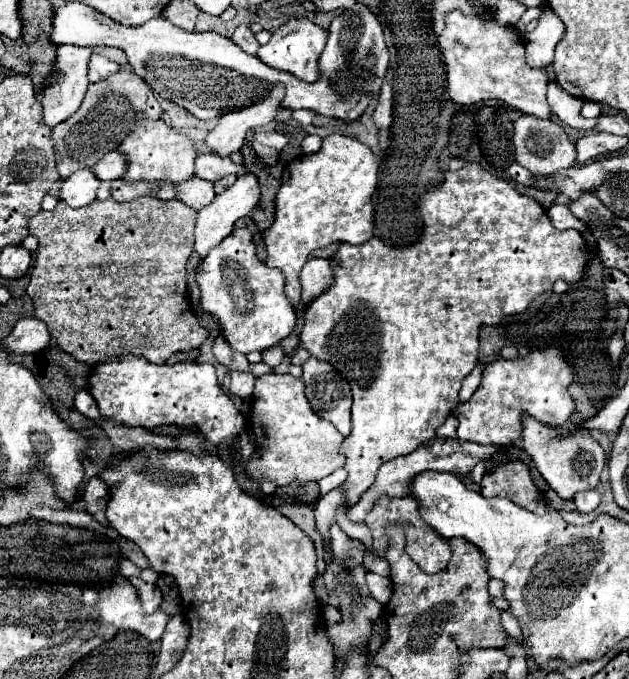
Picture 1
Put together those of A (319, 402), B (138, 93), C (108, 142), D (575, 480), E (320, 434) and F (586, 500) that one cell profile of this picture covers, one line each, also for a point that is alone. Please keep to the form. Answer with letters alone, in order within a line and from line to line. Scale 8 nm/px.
A
B C
D
E
F

